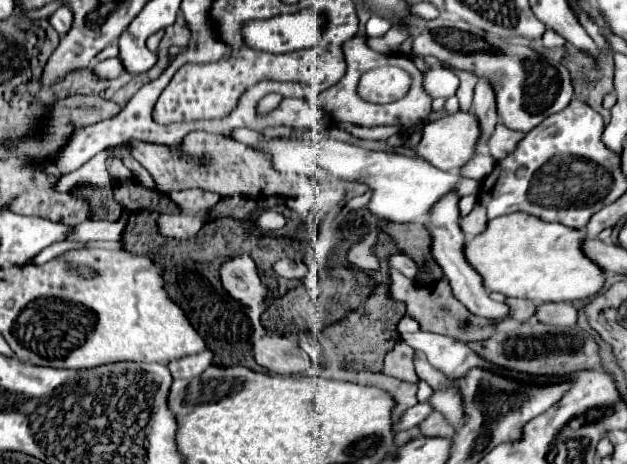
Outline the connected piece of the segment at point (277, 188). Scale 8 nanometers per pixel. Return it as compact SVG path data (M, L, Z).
M192 131L186 135L182 147L184 153L188 155L204 155L210 157L208 165L204 167L196 167L192 165L192 161L184 159L184 157L174 157L168 147L164 145L154 145L154 143L140 143L140 141L132 141L134 145L134 159L126 159L124 165L132 171L134 179L150 191L156 191L156 185L160 191L174 191L174 189L204 189L204 191L214 191L222 197L228 195L244 195L244 197L254 197L254 199L262 199L262 197L270 197L270 195L288 195L292 193L292 179L284 173L276 173L276 169L272 169L272 161L268 157L268 153L252 149L252 147L242 147L236 145L234 141L228 141L224 137L218 135L210 135L204 131Z

